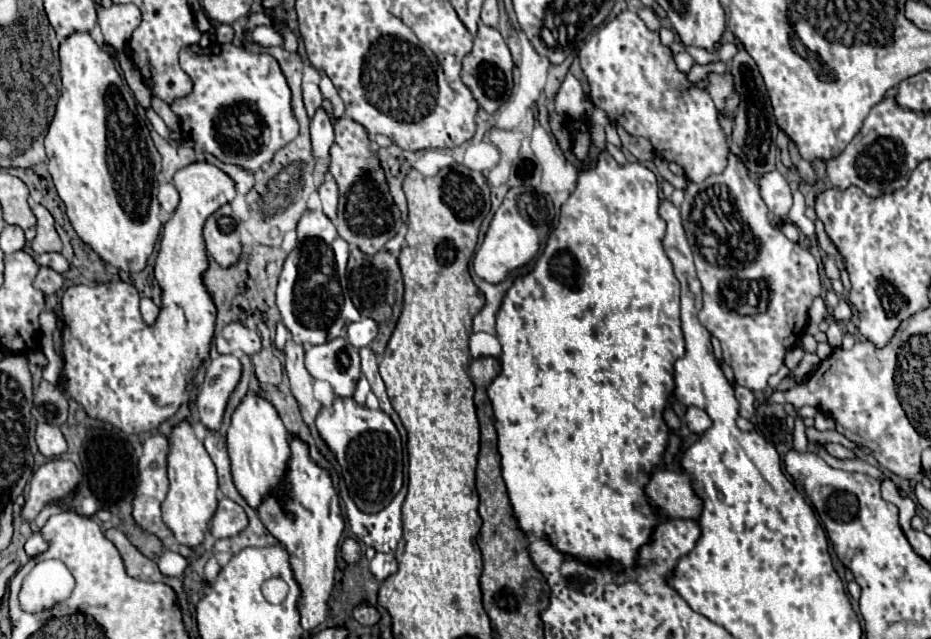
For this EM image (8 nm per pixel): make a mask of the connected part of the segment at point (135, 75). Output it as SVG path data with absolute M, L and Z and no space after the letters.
M121 52L117 58L119 58L119 66L121 66L121 70L123 70L123 76L125 76L129 88L133 90L137 102L139 102L143 108L149 108L149 106L151 106L151 90L149 90L149 84L147 84L147 82L143 80L143 76L137 72L137 68L133 66L133 62L129 60L127 54Z

